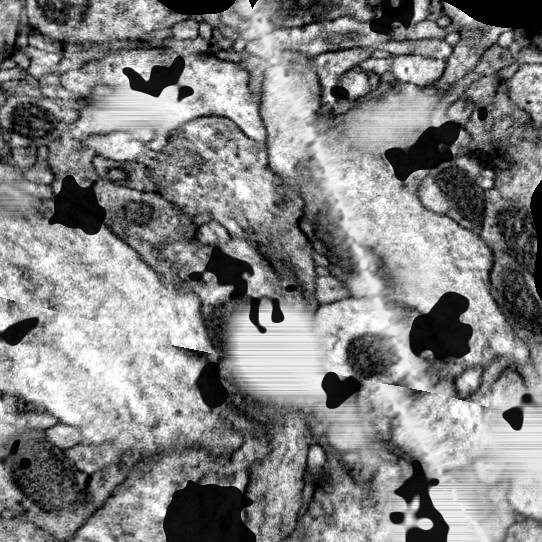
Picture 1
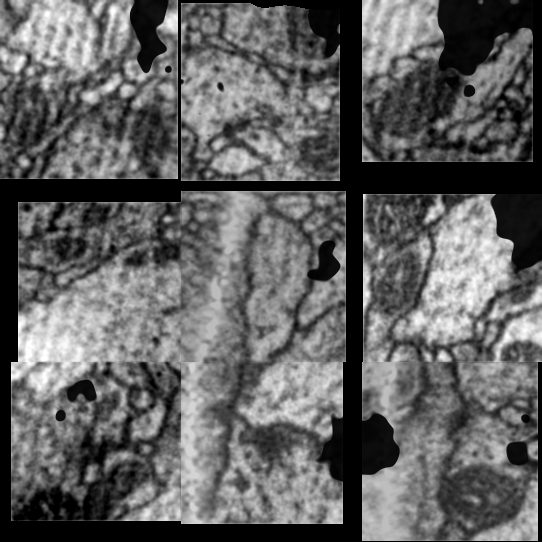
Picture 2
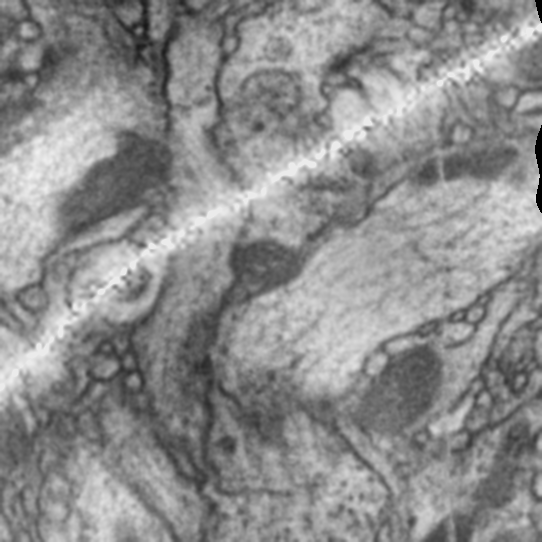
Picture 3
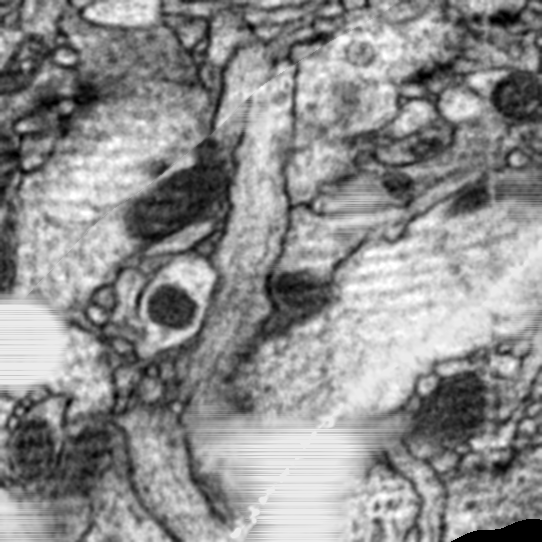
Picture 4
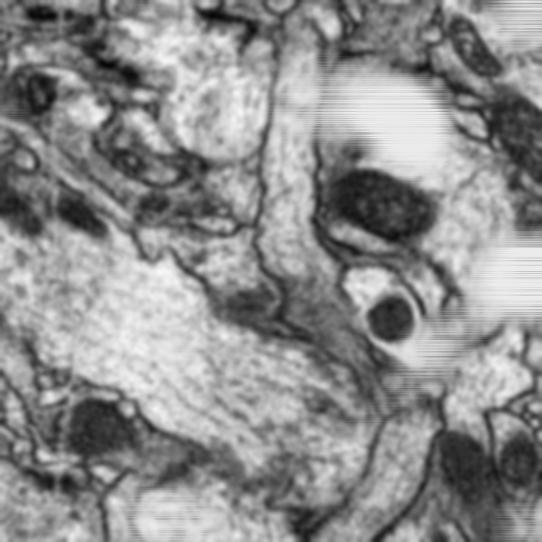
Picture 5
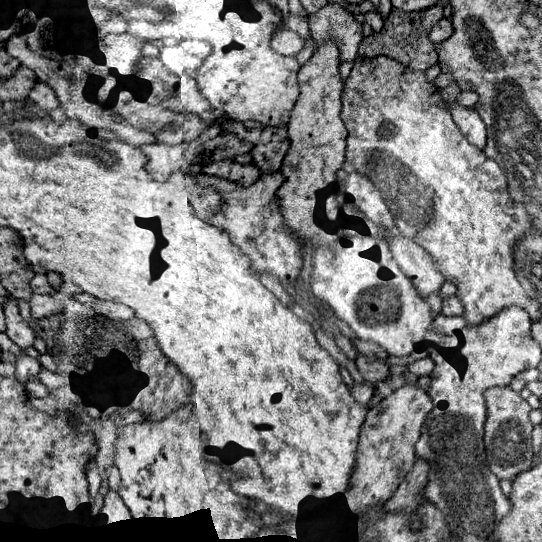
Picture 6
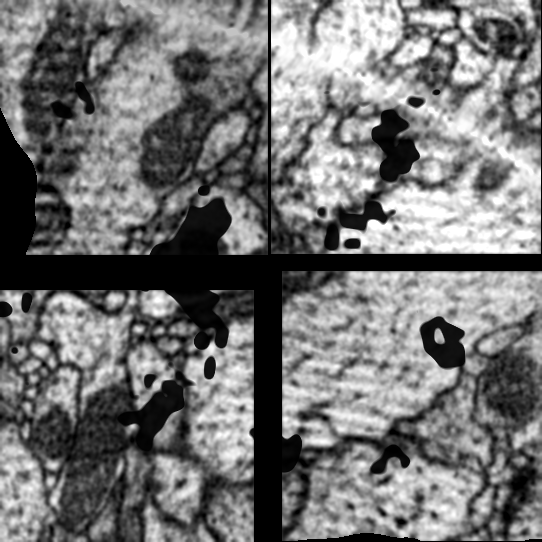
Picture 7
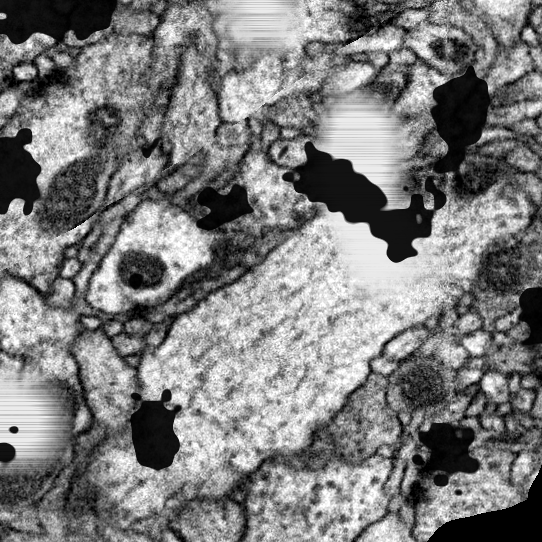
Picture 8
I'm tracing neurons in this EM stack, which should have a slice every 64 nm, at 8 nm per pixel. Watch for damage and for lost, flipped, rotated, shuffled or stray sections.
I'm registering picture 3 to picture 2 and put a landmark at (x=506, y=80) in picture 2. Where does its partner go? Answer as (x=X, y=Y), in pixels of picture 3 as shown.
(x=483, y=357)

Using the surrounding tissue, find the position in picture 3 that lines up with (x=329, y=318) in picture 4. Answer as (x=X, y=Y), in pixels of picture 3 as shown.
(x=288, y=288)

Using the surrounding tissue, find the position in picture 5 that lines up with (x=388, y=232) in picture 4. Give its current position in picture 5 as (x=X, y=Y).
(x=156, y=253)

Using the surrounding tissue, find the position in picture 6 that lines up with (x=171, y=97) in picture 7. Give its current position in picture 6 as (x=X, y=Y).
(x=408, y=158)

